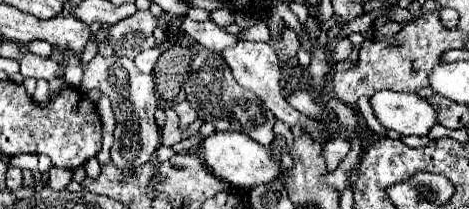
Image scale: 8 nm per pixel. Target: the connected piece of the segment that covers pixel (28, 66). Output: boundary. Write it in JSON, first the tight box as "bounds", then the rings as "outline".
{"bounds":[19,51,65,95],"outline":[[[27,51],[23,55],[23,59],[19,61],[19,65],[21,65],[23,77],[47,79],[49,87],[51,87],[51,95],[55,95],[65,85],[65,81],[59,79],[59,73],[57,73],[57,61],[53,61],[51,57],[39,57],[39,55]]]}

